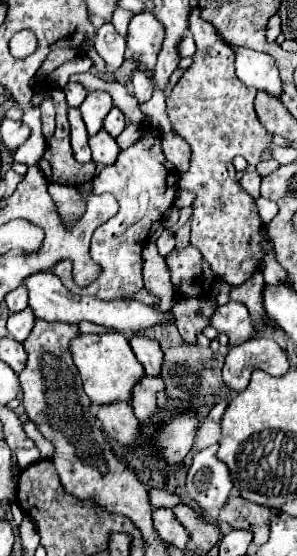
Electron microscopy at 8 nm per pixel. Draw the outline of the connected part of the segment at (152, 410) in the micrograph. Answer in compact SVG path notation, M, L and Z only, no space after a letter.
M144 376L140 384L132 390L132 410L140 422L152 422L160 410L158 394L164 392L164 380Z

